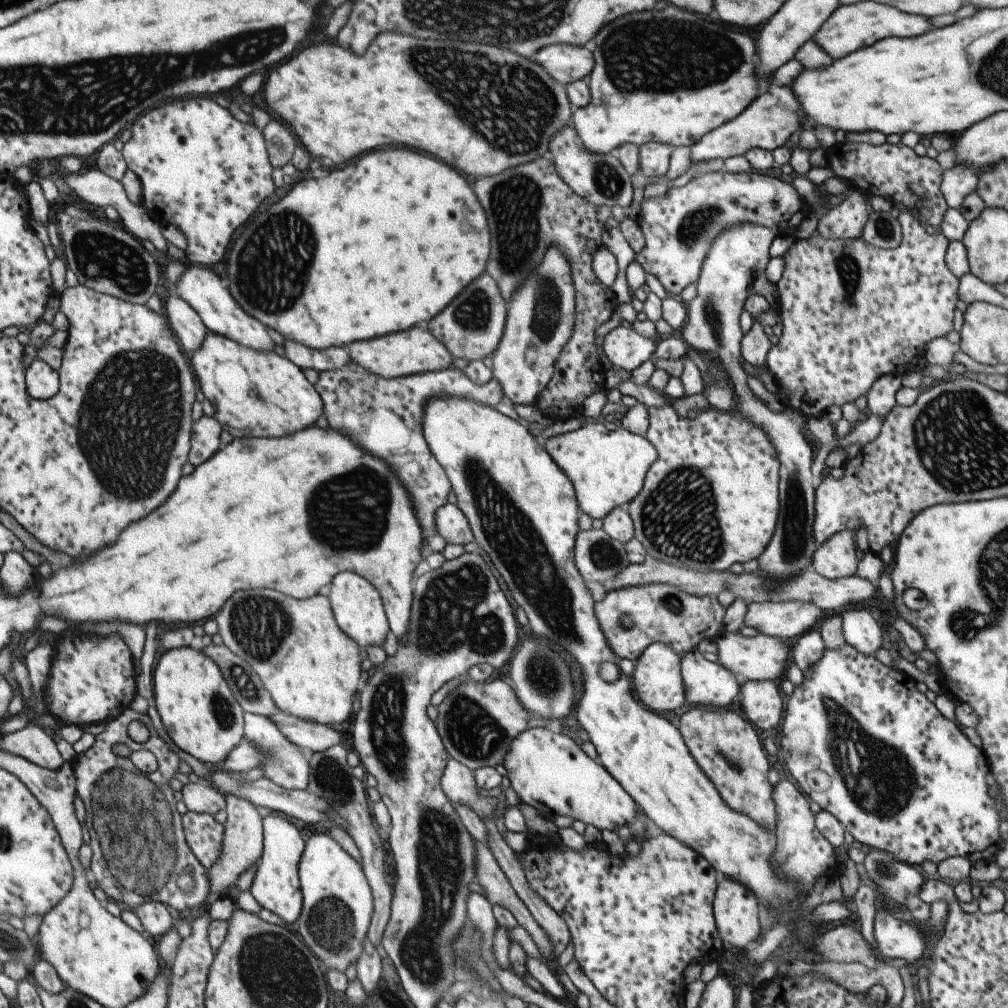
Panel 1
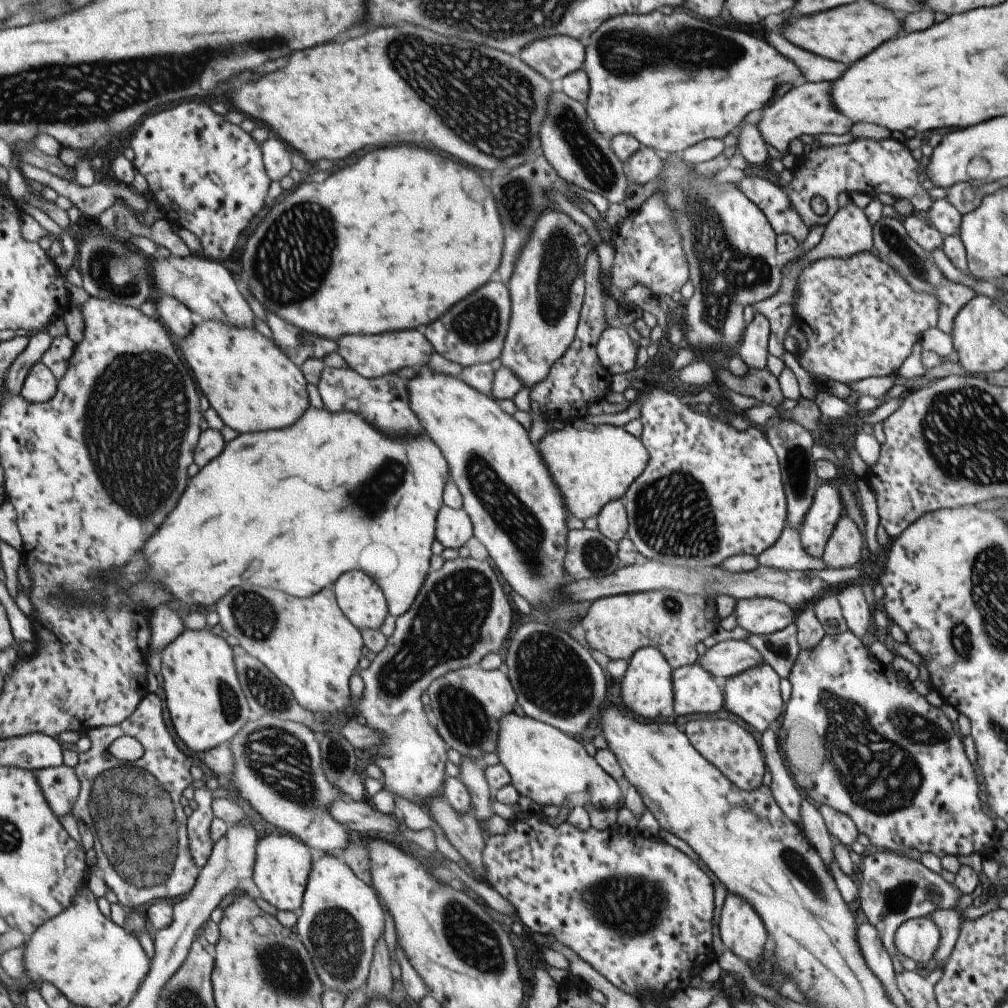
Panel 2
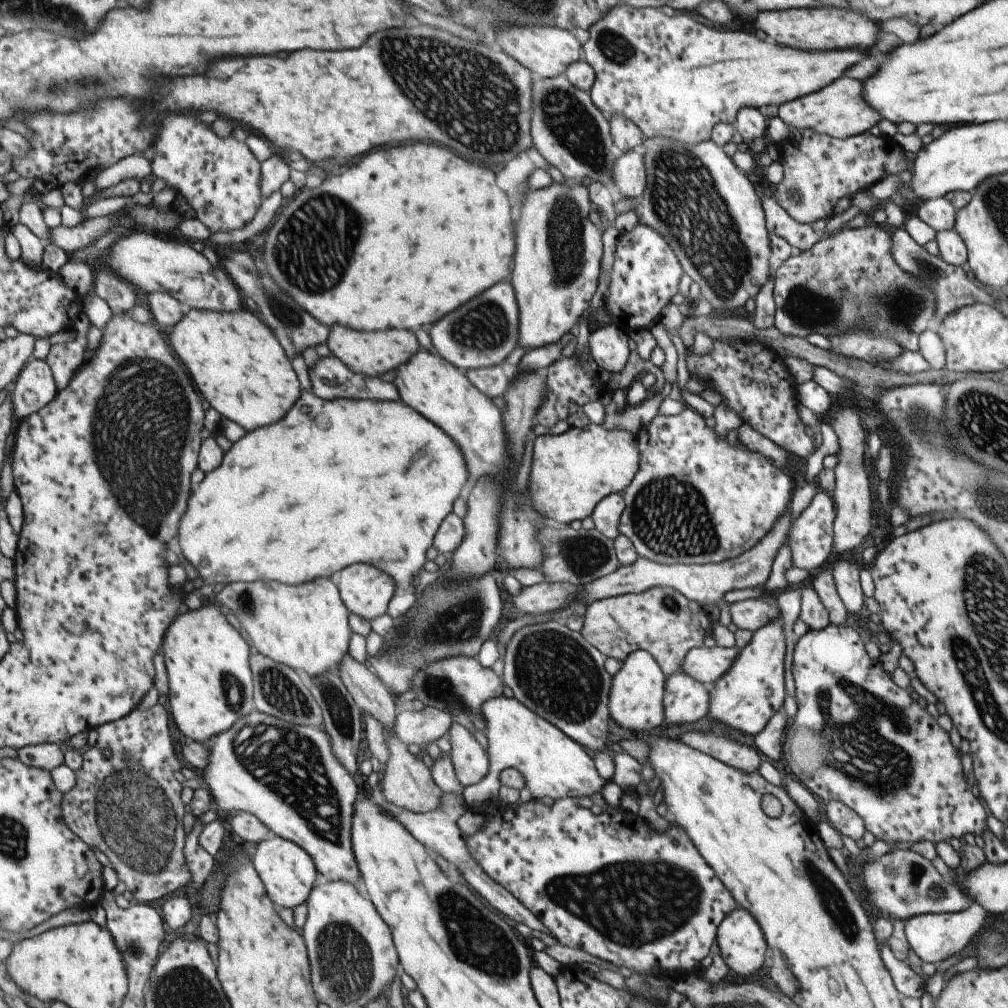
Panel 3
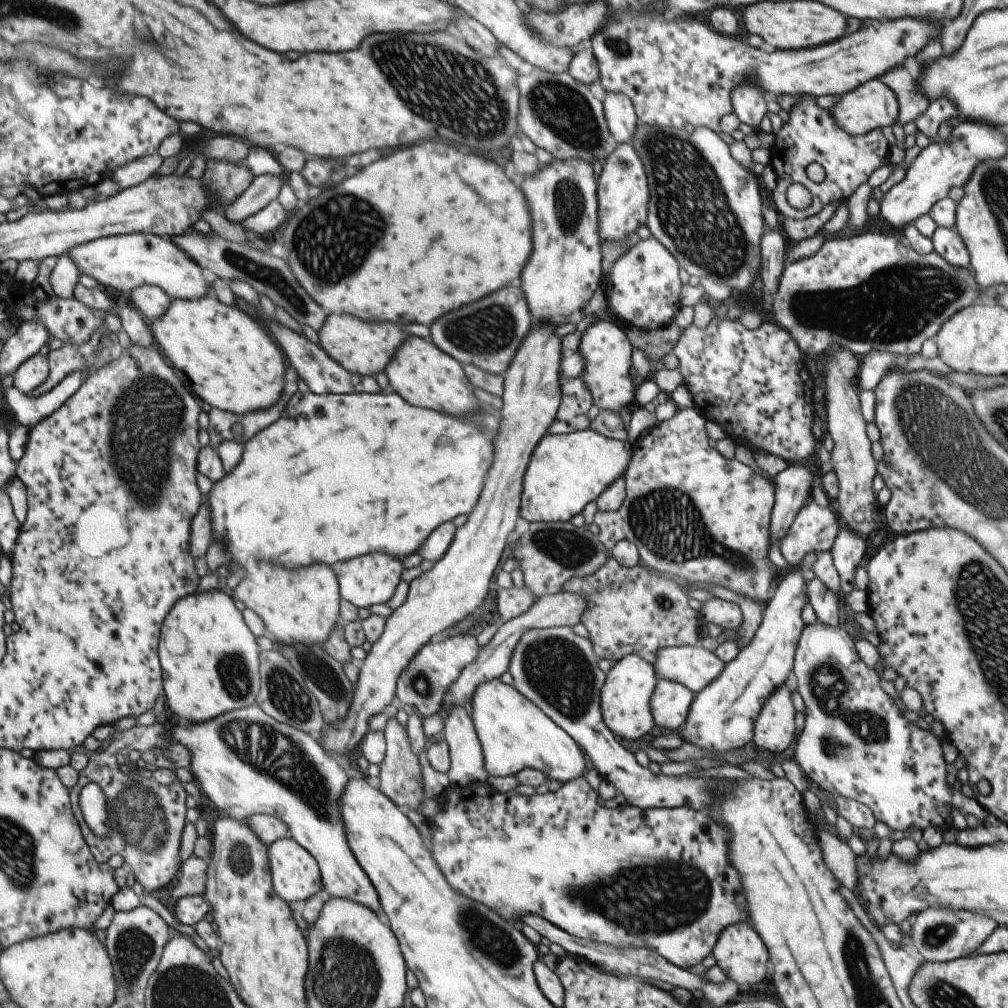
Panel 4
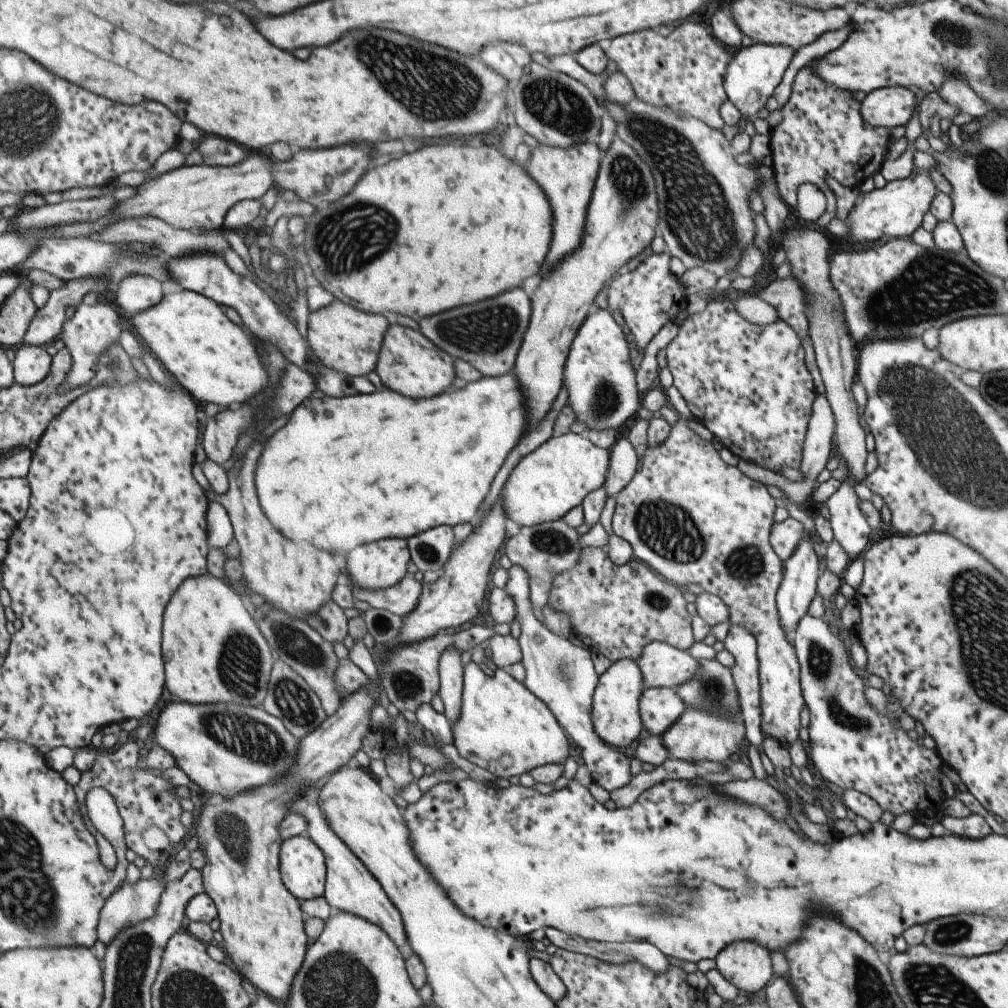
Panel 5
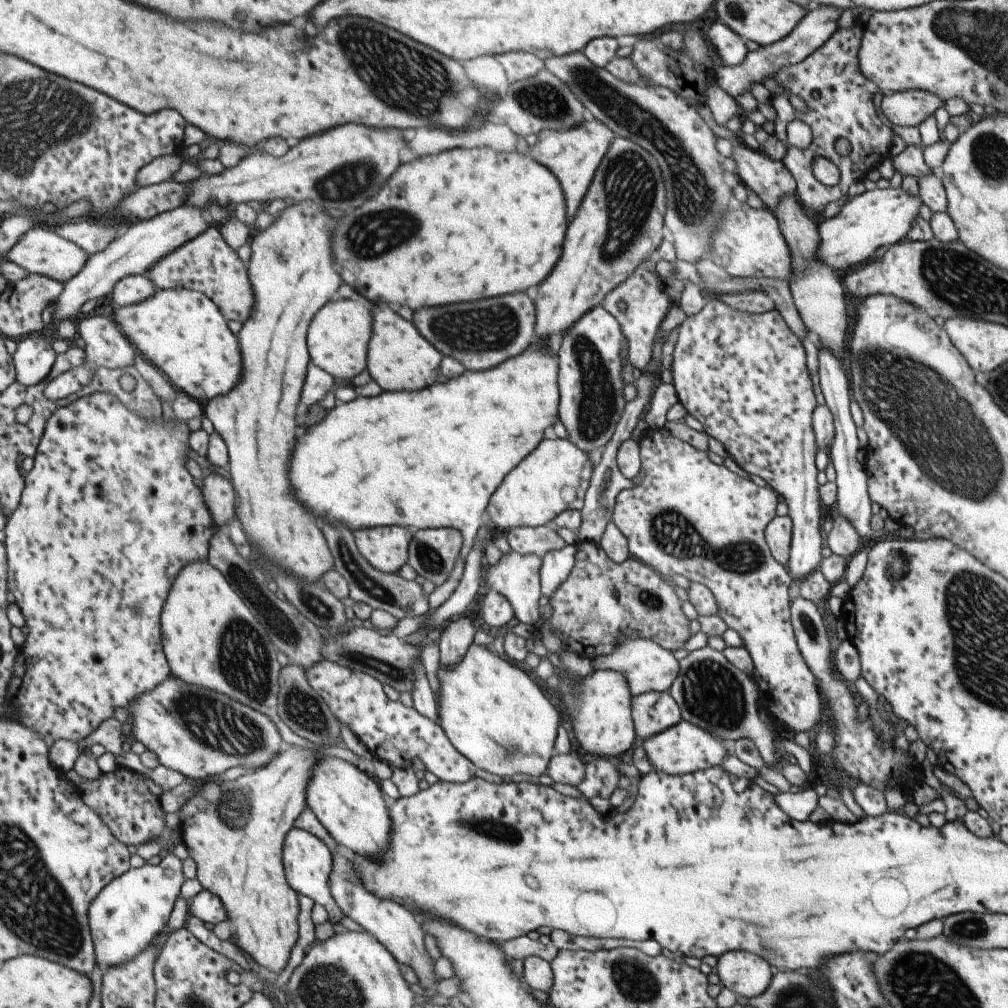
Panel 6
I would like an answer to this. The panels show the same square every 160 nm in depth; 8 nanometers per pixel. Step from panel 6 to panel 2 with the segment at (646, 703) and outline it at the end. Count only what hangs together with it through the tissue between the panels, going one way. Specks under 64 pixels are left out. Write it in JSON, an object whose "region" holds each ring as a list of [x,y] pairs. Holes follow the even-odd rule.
{"region":[[[699,664],[672,670],[673,715],[715,714],[723,707],[721,684]]]}

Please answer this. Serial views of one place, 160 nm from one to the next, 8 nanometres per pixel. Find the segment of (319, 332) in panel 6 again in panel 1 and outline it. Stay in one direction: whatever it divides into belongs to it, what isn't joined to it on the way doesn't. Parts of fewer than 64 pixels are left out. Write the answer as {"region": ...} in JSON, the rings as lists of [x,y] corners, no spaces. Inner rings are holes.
{"region":[[[409,328],[405,332],[379,336],[375,340],[349,344],[347,354],[351,356],[350,360],[355,362],[359,368],[386,379],[440,371],[447,368],[453,360],[447,349],[442,344],[439,344],[432,334],[429,334],[427,330],[421,330],[421,328]]]}

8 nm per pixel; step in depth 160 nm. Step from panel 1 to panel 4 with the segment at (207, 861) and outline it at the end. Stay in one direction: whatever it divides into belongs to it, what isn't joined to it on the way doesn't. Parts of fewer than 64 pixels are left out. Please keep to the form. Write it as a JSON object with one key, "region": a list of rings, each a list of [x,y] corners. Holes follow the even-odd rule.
{"region":[[[193,854],[185,861],[179,873],[179,882],[172,890],[175,900],[186,895],[206,894],[207,880],[209,880],[209,864],[203,858]]]}

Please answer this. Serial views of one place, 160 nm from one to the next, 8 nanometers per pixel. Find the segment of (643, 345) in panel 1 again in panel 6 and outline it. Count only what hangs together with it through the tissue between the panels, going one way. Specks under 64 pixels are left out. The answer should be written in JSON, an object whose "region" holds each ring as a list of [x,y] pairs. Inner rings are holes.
{"region":[[[599,304],[566,328],[555,347],[558,360],[558,419],[573,446],[587,454],[602,449],[609,442],[620,410],[627,401],[621,394],[625,385],[619,378],[624,363],[619,353],[621,341],[618,322]]]}

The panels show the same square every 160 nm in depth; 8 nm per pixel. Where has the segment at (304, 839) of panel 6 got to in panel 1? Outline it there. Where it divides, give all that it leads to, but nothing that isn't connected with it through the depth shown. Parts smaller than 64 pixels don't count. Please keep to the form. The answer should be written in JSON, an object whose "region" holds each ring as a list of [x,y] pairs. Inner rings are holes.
{"region":[[[283,816],[264,818],[264,853],[258,867],[251,892],[263,909],[284,918],[289,926],[295,926],[295,918],[301,910],[301,893],[299,892],[298,864],[303,852],[301,834],[295,830],[295,824]]]}

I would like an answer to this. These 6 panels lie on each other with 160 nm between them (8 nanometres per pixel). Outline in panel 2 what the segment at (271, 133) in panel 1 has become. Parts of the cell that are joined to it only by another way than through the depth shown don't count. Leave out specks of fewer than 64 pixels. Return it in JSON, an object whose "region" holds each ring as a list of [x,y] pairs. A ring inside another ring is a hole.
{"region":[[[274,133],[271,134],[271,138],[263,144],[262,152],[265,167],[272,182],[283,180],[283,178],[293,170],[294,167],[287,144],[285,144],[283,140],[275,138]]]}

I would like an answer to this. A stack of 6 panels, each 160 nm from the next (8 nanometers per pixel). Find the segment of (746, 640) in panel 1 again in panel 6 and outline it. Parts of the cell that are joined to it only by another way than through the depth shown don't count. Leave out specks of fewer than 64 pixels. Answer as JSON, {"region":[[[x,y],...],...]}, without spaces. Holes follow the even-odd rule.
{"region":[[[625,635],[616,638],[616,646],[611,652],[590,661],[593,669],[610,670],[623,675],[632,697],[649,691],[667,691],[679,670],[678,660],[673,657],[672,651],[661,648],[653,641]]]}

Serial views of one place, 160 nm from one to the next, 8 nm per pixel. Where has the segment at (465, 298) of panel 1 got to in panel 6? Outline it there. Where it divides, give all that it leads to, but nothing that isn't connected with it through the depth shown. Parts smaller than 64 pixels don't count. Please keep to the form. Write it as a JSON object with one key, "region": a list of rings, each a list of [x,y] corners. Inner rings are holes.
{"region":[[[507,294],[489,300],[449,304],[449,308],[419,308],[413,312],[411,322],[435,350],[459,360],[465,371],[484,371],[527,348],[535,336],[533,308],[533,302],[525,294]]]}

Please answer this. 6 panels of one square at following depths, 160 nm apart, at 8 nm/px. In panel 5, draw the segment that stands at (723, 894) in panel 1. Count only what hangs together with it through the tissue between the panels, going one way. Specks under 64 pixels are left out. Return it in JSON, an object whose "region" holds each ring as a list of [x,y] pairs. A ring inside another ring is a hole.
{"region":[[[737,940],[727,944],[721,948],[715,956],[715,969],[727,980],[730,984],[735,986],[739,993],[754,996],[754,993],[764,989],[769,978],[771,978],[772,970],[769,958],[769,951],[763,948],[757,942],[750,942],[749,940]]]}

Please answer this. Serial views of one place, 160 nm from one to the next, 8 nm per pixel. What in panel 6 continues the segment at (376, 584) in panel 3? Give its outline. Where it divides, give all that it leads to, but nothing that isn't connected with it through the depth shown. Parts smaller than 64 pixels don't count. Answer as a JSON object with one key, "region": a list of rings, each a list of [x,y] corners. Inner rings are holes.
{"region":[[[389,525],[366,529],[358,528],[352,532],[352,535],[357,552],[369,562],[371,568],[379,570],[381,574],[397,574],[398,568],[407,562],[408,544],[413,532],[413,528]]]}

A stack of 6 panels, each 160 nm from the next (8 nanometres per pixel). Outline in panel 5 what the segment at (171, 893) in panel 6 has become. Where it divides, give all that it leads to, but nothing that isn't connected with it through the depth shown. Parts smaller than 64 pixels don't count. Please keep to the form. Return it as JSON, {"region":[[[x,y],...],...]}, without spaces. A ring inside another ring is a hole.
{"region":[[[184,848],[180,850],[176,859],[168,864],[167,870],[160,878],[139,879],[134,884],[129,884],[129,882],[121,884],[121,887],[117,888],[117,891],[113,892],[113,895],[107,900],[100,913],[98,940],[105,945],[111,945],[120,936],[120,933],[127,928],[135,927],[158,916],[162,897],[166,894],[168,888],[171,884],[181,881],[191,870],[191,854],[189,853],[189,850]]]}

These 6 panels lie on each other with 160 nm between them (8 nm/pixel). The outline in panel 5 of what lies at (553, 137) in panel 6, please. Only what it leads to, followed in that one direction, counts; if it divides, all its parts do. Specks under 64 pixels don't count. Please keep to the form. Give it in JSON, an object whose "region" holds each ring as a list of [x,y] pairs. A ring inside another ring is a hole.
{"region":[[[581,142],[569,148],[551,148],[539,144],[530,149],[530,156],[524,164],[529,178],[543,190],[549,208],[551,208],[551,248],[547,252],[547,260],[543,264],[543,272],[559,262],[565,254],[575,252],[579,242],[583,240],[583,224],[585,212],[591,198],[591,192],[596,180],[601,152],[596,142]]]}

